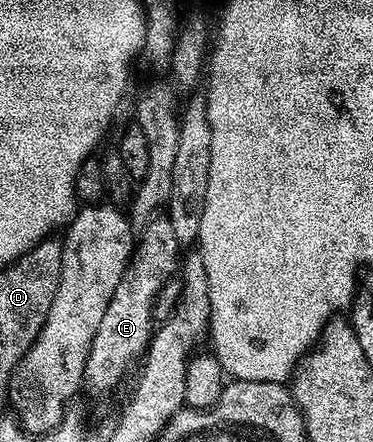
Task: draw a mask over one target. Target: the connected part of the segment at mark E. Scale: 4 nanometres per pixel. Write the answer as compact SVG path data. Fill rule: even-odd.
M166 216L150 219L140 230L143 231L138 231L135 249L131 251L131 258L121 276L121 284L117 284L113 300L109 300L109 308L105 308L105 316L89 348L85 382L95 390L117 389L123 377L130 372L135 358L137 362L146 355L147 345L153 337L153 323L156 321L155 297L162 292L171 273L174 270L176 273L181 258L179 241L177 236L173 236L173 224Z

